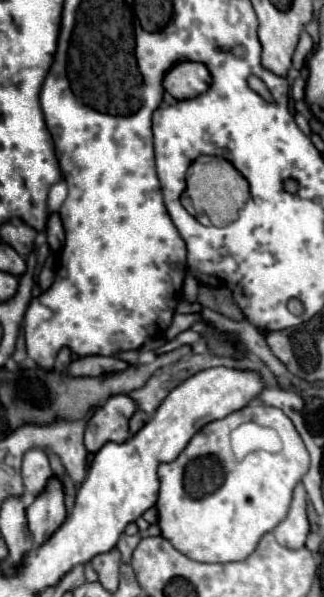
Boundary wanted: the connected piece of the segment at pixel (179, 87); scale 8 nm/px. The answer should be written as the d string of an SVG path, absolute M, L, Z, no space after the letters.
M183 61L175 65L163 79L165 91L169 91L175 99L193 99L207 91L211 85L211 73L203 63Z

